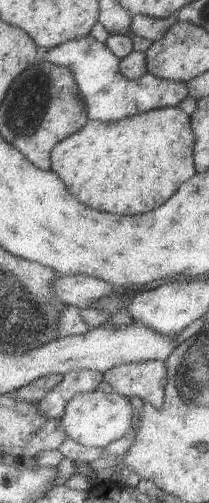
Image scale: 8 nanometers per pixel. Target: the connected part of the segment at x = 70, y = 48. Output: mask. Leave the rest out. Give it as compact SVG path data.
M90 35L48 49L44 59L40 61L66 67L71 72L90 120L115 121L152 109L175 107L188 95L186 83L182 81L167 81L148 72L136 80L121 76L119 58L105 44L94 40Z

